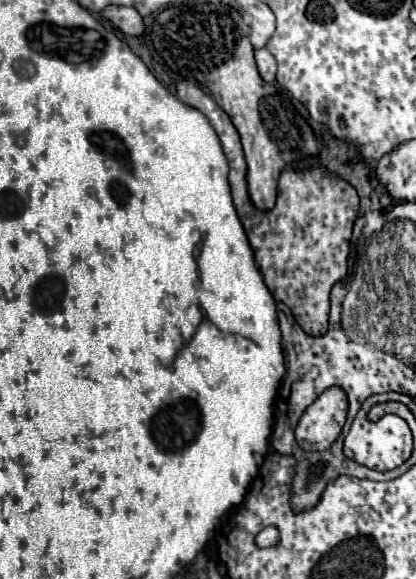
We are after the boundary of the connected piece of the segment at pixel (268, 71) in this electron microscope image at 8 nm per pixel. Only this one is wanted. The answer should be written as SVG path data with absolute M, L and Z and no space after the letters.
M259 48L255 50L255 60L259 66L259 74L265 82L275 82L275 72L277 72L277 62L273 58L273 54L267 48Z

